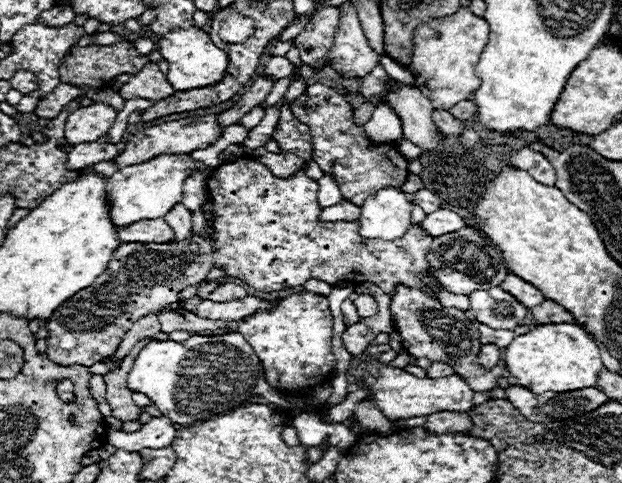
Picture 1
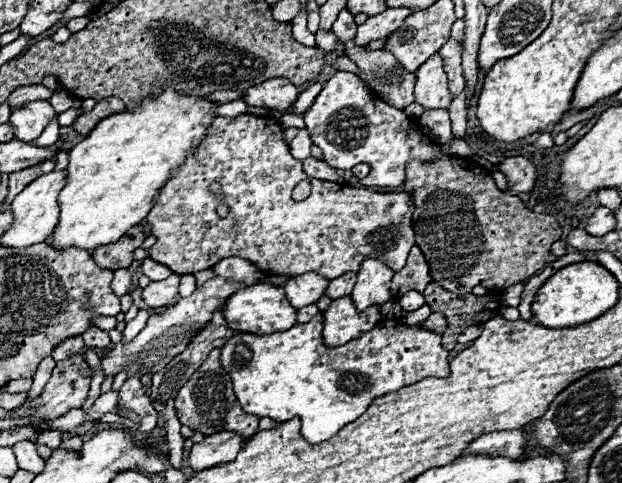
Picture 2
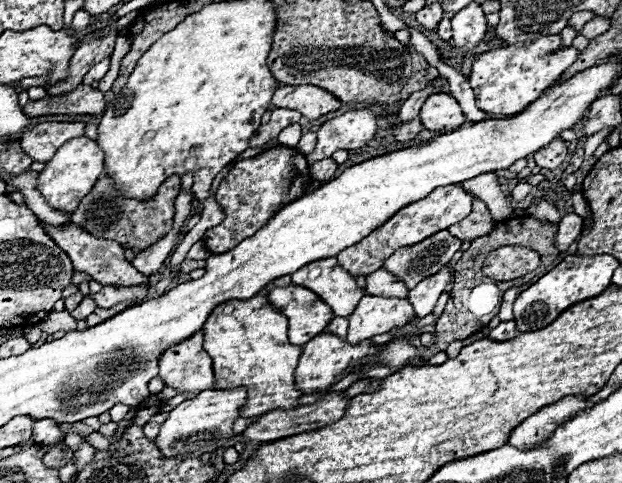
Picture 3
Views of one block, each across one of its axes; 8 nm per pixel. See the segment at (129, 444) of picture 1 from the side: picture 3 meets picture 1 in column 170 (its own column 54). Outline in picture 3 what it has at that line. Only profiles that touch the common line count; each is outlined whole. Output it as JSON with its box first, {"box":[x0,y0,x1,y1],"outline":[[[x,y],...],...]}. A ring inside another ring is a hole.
{"box":[32,420,62,444],"outline":[[[36,420],[32,428],[32,440],[36,444],[54,444],[62,438],[62,430],[54,420]]]}

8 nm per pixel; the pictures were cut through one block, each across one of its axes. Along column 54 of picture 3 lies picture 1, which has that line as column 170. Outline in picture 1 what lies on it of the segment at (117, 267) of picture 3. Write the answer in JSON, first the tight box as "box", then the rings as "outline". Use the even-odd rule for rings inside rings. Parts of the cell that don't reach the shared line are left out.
{"box":[120,218,174,244],"outline":[[[162,218],[138,220],[126,226],[124,230],[120,230],[120,240],[122,242],[142,242],[142,244],[150,244],[150,242],[164,244],[164,242],[174,240],[174,232]]]}

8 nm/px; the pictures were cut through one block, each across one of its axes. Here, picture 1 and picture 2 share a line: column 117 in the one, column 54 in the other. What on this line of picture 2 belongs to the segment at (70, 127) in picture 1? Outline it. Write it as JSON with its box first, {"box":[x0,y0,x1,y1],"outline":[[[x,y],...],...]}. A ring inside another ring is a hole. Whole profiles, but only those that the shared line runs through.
{"box":[10,100,56,142],"outline":[[[46,100],[30,102],[24,108],[12,110],[10,124],[14,126],[14,138],[26,140],[26,142],[36,140],[54,116],[56,116],[56,112],[50,106],[50,102],[46,102]]]}

